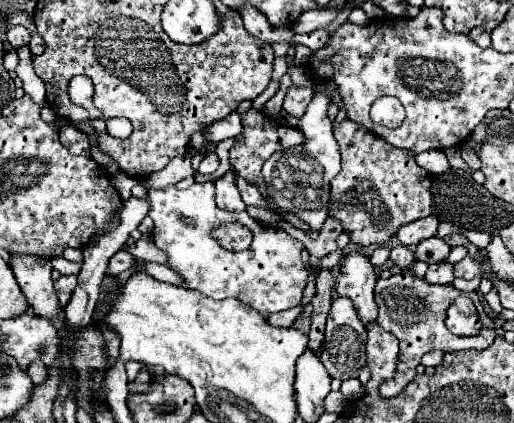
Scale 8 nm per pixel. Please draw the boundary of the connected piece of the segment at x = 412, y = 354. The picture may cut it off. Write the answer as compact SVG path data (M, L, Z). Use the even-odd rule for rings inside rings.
M406 269L398 275L392 275L390 279L378 279L376 283L376 303L378 303L378 325L396 335L398 343L400 343L400 357L398 357L398 367L396 367L396 375L392 379L386 379L380 385L380 395L384 399L396 397L404 391L404 387L414 379L416 375L416 367L420 365L420 359L424 353L432 351L432 349L440 349L440 351L484 351L486 347L492 345L496 331L494 331L494 321L484 313L478 293L472 291L468 293L468 297L474 301L480 321L482 321L482 331L476 337L458 337L452 335L450 331L446 331L444 327L444 315L448 305L462 295L462 291L454 289L454 285L432 285L426 283L426 279L418 279L414 275L412 269Z

